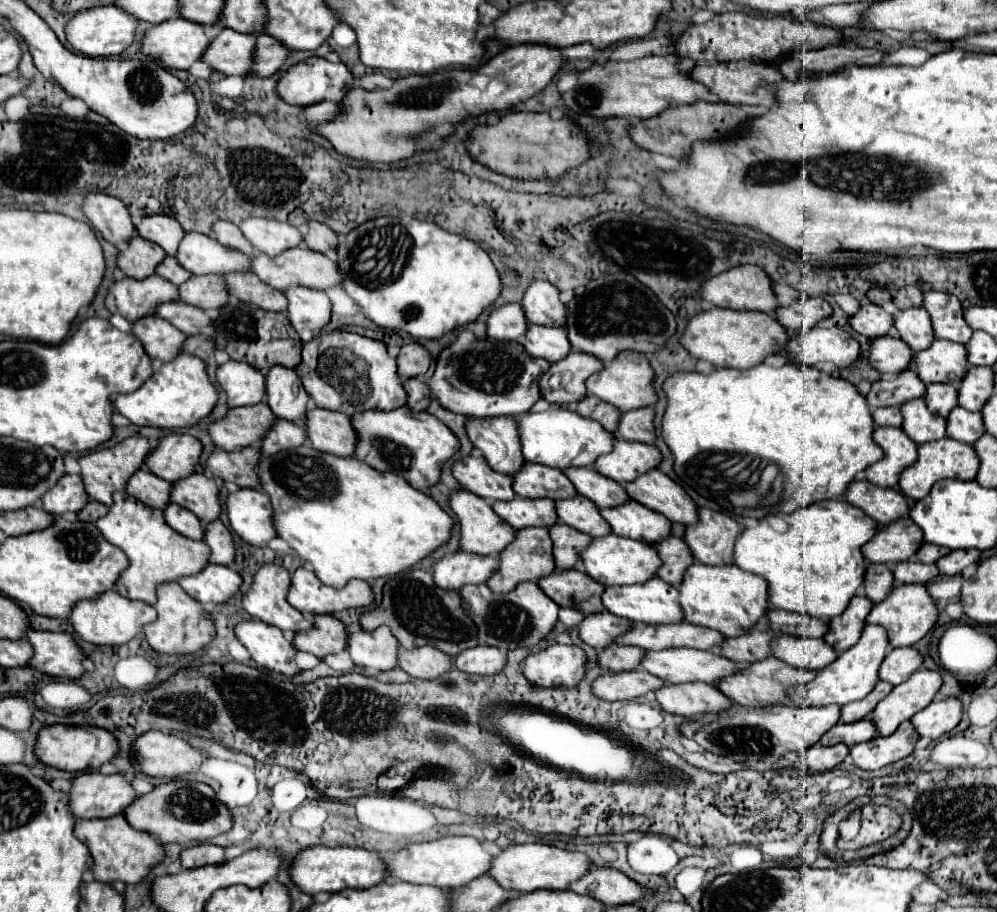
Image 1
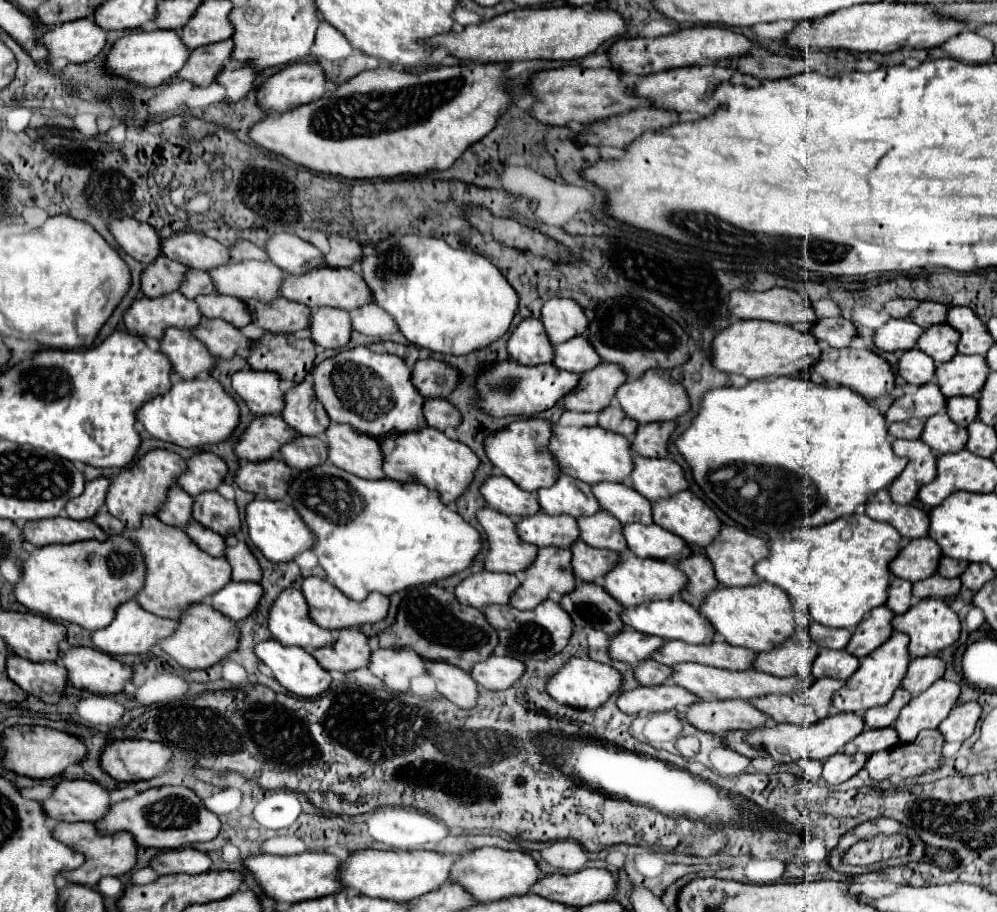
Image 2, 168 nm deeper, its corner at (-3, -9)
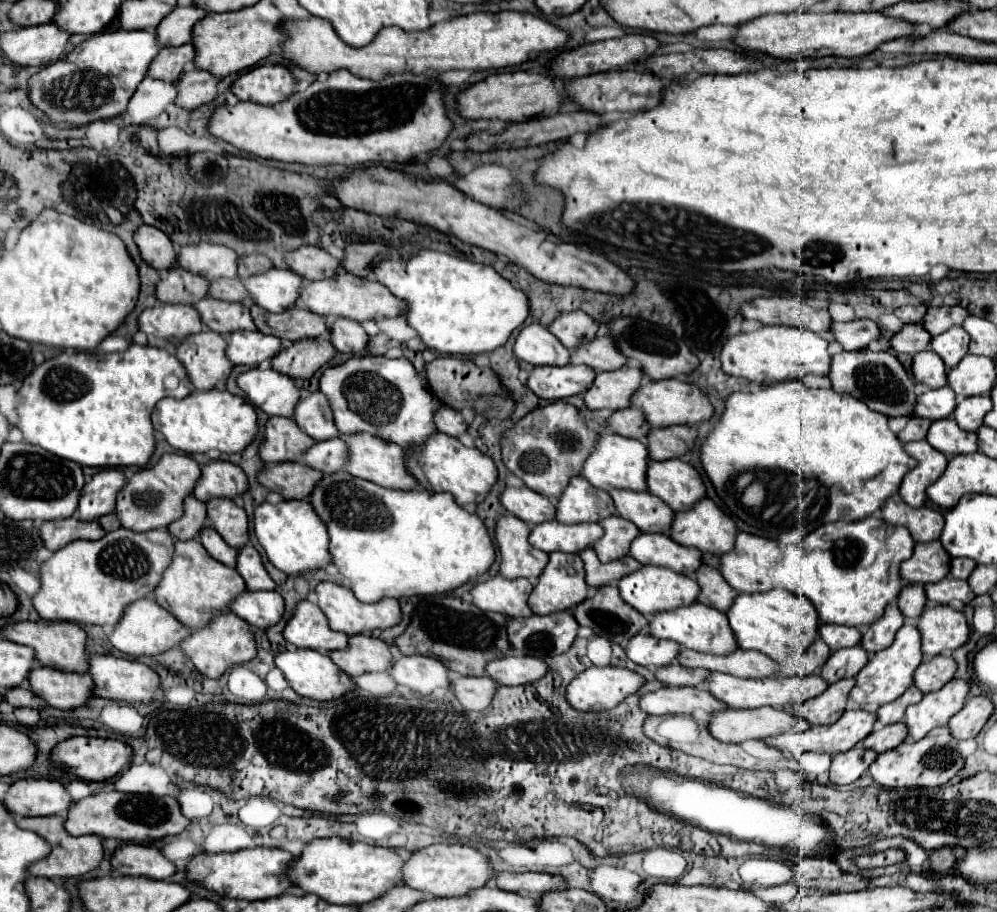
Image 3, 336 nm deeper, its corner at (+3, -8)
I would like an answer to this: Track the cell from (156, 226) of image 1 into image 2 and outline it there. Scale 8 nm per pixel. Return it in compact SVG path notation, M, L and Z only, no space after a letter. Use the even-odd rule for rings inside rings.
M178 233L162 241L162 255L188 267L210 271L230 261L228 247L200 233Z

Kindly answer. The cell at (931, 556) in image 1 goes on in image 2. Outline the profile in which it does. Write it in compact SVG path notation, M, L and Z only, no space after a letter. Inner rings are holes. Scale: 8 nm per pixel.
M942 557L942 559L940 559L940 565L938 565L938 575L944 575L944 577L960 577L960 575L968 569L968 565L970 565L970 563Z

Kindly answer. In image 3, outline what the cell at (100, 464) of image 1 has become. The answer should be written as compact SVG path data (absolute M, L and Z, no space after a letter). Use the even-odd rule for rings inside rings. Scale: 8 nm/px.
M162 454L162 458L138 470L118 492L114 514L120 518L126 530L146 532L166 528L170 522L182 516L182 500L192 494L194 482L198 478L200 464L188 454Z

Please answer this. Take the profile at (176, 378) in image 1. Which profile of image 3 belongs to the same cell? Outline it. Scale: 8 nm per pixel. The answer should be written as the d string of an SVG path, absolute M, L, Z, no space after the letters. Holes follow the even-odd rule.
M194 390L186 398L162 398L162 406L154 408L152 424L166 442L184 452L184 454L198 454L198 452L240 452L256 434L256 410L244 398L230 394L228 390Z

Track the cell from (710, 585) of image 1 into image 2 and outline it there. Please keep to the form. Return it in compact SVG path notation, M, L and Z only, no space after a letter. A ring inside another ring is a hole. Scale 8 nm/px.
M768 583L748 585L748 587L718 587L708 593L706 601L700 605L700 613L714 625L720 639L730 645L748 647L756 653L772 651L772 647L780 647L784 641L796 635L798 627L808 629L808 615L800 615L792 611L792 603L788 603L788 595L780 591L780 587L772 587Z

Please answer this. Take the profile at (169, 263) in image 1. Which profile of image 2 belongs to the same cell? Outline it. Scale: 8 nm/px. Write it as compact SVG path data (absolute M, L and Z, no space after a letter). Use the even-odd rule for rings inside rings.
M192 269L192 271L188 271L180 293L186 295L188 299L194 299L198 295L212 295L212 293L216 293L216 287L212 283L212 277L206 271Z

